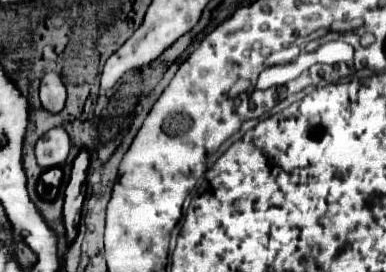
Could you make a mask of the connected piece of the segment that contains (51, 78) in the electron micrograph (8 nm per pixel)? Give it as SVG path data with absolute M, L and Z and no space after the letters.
M49 72L45 74L45 78L41 80L41 104L45 110L49 112L61 112L65 106L65 84L63 78L57 72Z

